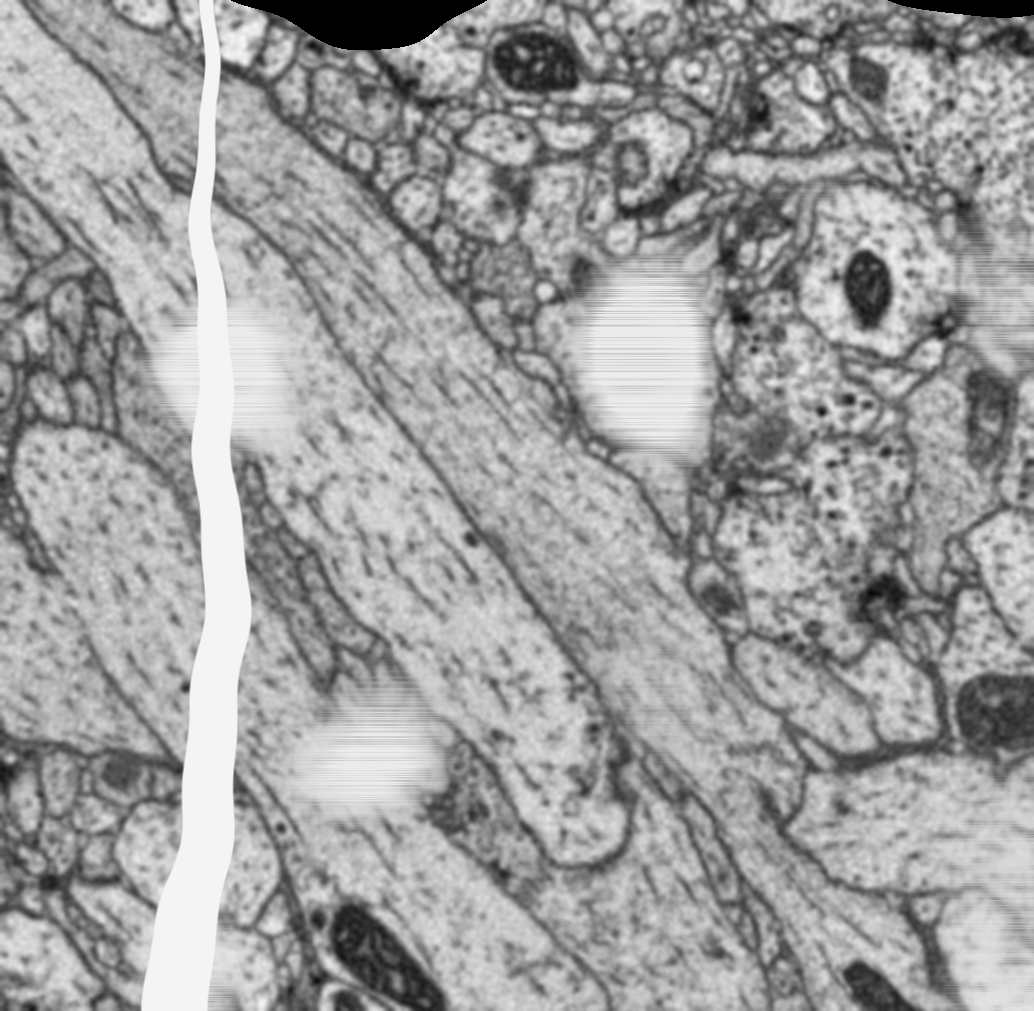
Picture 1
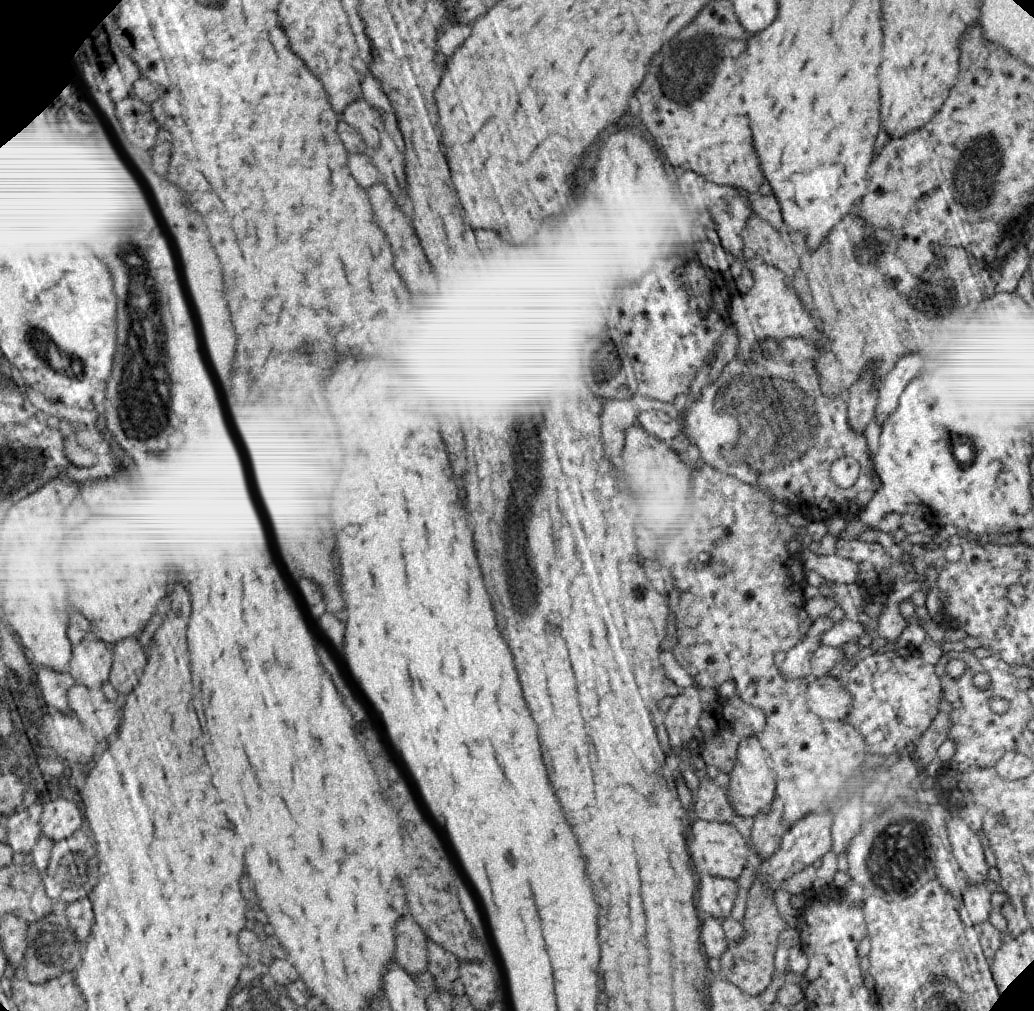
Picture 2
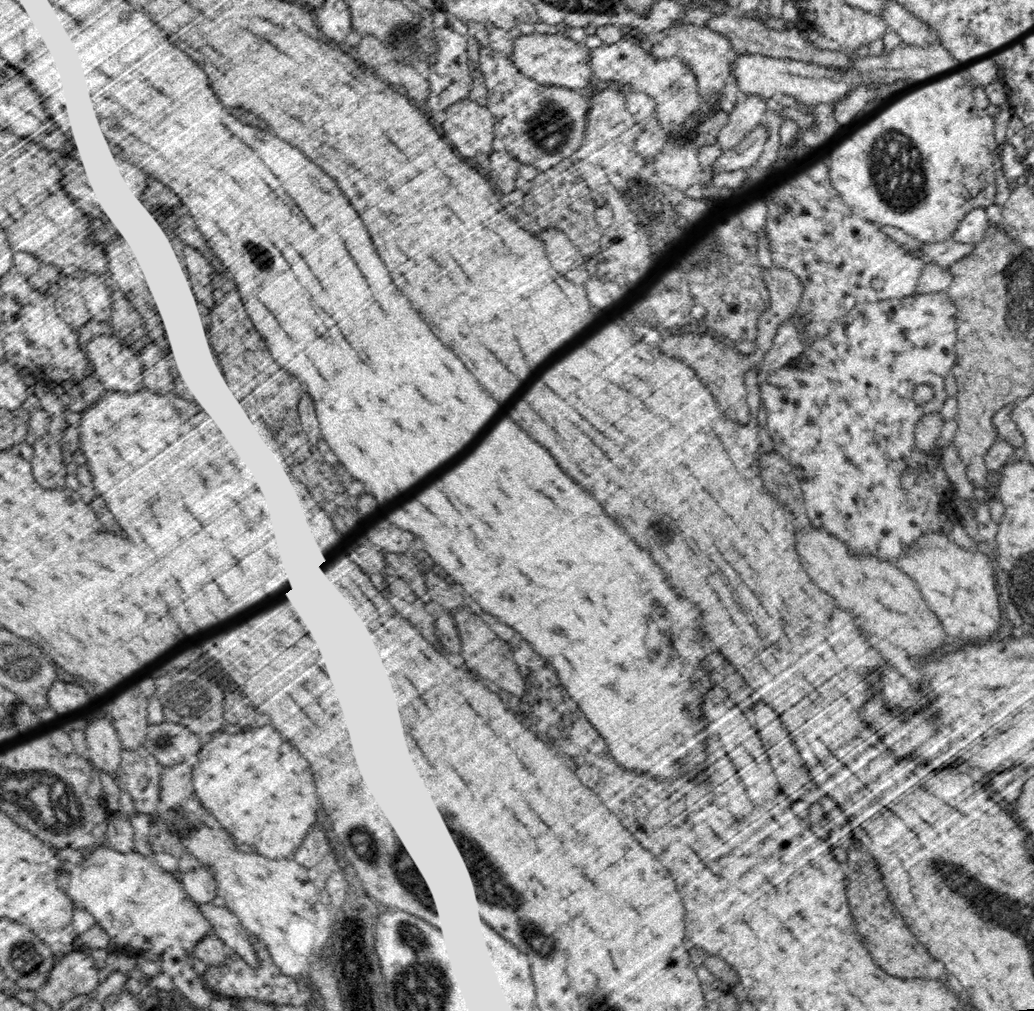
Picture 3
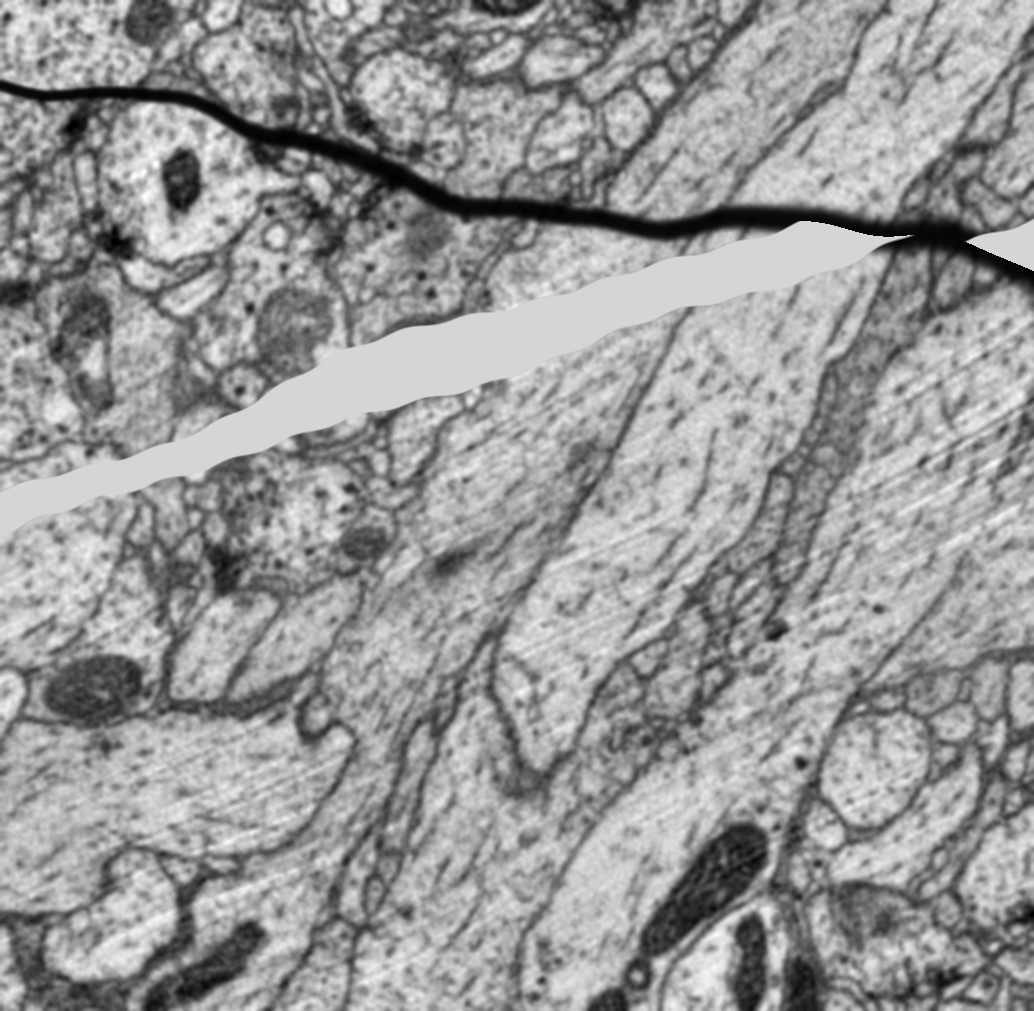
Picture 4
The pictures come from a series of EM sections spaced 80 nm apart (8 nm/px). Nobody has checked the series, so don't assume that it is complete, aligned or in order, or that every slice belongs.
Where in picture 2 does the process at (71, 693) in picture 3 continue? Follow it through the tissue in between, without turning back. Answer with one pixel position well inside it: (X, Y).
(60, 818)

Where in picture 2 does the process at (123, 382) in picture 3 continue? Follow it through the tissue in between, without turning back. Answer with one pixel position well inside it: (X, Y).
(407, 1001)

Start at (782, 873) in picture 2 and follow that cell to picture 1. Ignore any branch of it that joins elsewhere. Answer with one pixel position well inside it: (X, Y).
(508, 142)

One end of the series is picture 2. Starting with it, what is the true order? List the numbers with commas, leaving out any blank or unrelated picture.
2, 4, 1, 3

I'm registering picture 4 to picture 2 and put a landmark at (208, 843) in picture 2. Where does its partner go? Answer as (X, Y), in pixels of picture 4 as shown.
(1015, 508)

